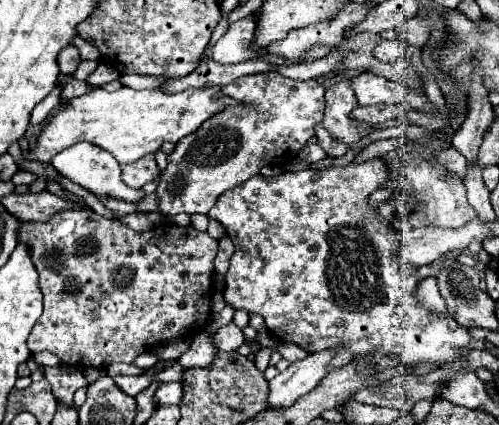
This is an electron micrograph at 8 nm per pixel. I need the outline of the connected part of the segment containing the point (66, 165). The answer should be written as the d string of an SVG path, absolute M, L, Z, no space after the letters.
M75 142L73 146L61 150L59 154L53 156L53 166L69 180L73 180L75 184L91 190L93 194L101 194L101 196L113 196L113 198L121 198L125 202L137 202L143 198L143 192L133 190L129 186L125 186L121 182L121 166L115 162L113 154L109 154L107 150L101 150L99 146L93 146L89 142Z

